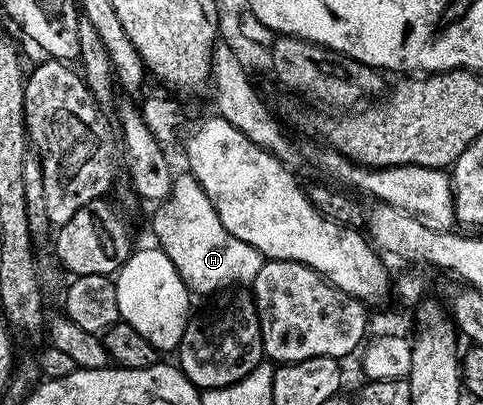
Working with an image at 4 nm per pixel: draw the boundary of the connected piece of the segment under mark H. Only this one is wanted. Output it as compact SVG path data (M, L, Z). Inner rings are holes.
M190 171L181 172L174 175L170 196L156 205L151 220L158 247L173 261L188 291L194 295L209 294L235 280L241 284L254 283L265 261L263 255L225 228L200 182Z

